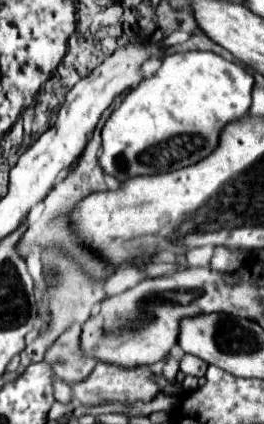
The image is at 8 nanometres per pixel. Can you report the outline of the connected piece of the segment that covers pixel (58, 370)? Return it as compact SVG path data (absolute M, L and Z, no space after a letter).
M71 324L53 344L51 348L45 352L45 362L53 366L53 372L65 380L67 384L75 382L75 380L83 380L87 376L87 372L91 372L91 368L97 364L91 358L83 358L79 354L79 332L81 332L81 324Z

